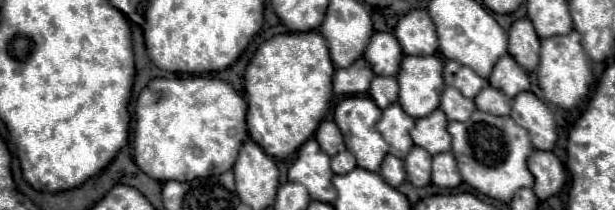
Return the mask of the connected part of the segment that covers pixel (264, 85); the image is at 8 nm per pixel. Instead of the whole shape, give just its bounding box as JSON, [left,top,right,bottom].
[244,32,334,158]

